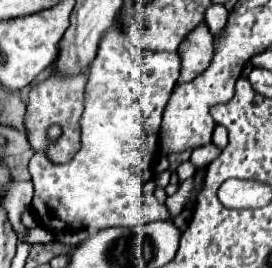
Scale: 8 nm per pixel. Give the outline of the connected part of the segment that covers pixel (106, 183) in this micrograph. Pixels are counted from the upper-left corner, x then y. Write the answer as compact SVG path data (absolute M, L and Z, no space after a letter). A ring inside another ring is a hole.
M114 25L106 37L100 41L98 47L98 55L92 61L90 69L88 69L88 83L86 83L86 99L84 99L84 113L80 119L80 131L82 131L82 147L80 151L74 155L72 161L68 161L66 165L54 165L50 161L46 161L46 157L42 157L42 153L34 153L30 159L30 175L32 175L32 183L34 183L34 199L32 199L32 209L34 213L38 213L38 223L48 229L48 231L62 231L62 229L106 229L106 227L134 227L134 225L142 225L148 221L156 221L156 219L166 219L168 217L168 209L166 205L160 205L154 197L154 159L158 153L158 129L160 129L160 121L162 121L162 111L172 95L172 89L176 85L178 79L178 71L180 71L180 61L178 61L178 53L154 53L148 49L136 49L132 47L122 33L118 31L118 25Z

